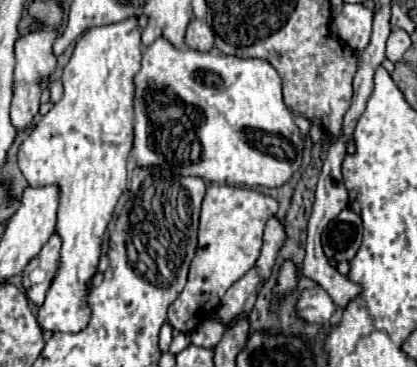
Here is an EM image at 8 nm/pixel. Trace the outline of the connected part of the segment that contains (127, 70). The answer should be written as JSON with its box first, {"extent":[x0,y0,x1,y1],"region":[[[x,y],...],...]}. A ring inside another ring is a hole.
{"extent":[19,16,141,332],"region":[[[131,16],[131,18],[125,18],[121,22],[115,22],[115,24],[107,24],[107,26],[99,26],[99,28],[91,28],[87,32],[81,34],[81,38],[77,40],[75,48],[73,48],[73,54],[67,62],[67,66],[63,68],[63,98],[61,102],[57,102],[43,118],[41,122],[33,128],[33,132],[27,136],[27,140],[19,146],[19,168],[23,172],[23,176],[27,178],[27,182],[31,186],[45,186],[45,184],[57,184],[61,188],[61,202],[59,202],[59,212],[57,212],[57,234],[63,238],[63,248],[61,248],[61,260],[59,260],[59,270],[53,278],[53,284],[47,292],[47,298],[45,298],[45,304],[39,308],[39,314],[37,314],[37,322],[43,330],[51,330],[51,332],[77,332],[77,330],[83,330],[89,322],[89,308],[85,304],[85,296],[87,296],[87,288],[85,288],[85,282],[95,274],[95,268],[97,268],[97,262],[99,262],[99,256],[101,256],[101,236],[113,216],[113,208],[119,200],[119,196],[123,194],[125,186],[127,186],[127,158],[129,158],[129,152],[133,148],[133,94],[135,94],[135,76],[137,72],[141,70],[141,28],[137,26],[137,16]]]}

